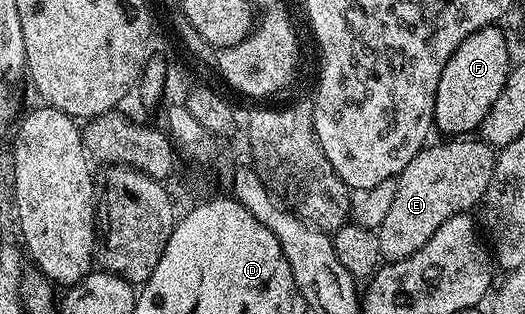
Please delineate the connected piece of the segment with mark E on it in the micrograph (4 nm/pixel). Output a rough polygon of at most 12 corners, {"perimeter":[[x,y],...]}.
{"perimeter":[[479,137],[422,148],[396,176],[381,260],[418,253],[487,193]]}

